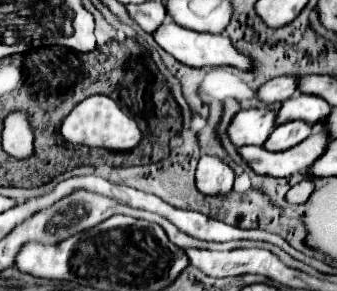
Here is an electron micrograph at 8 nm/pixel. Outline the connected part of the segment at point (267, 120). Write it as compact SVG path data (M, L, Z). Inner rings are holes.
M247 109L239 111L231 125L229 125L229 137L235 145L263 145L267 137L273 133L277 111L271 109Z

